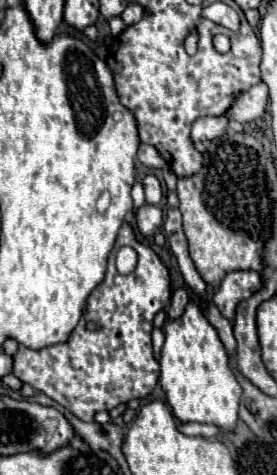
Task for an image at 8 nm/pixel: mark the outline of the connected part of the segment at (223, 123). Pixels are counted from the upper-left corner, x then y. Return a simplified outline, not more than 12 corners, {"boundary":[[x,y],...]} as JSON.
{"boundary":[[228,115],[200,117],[192,141],[212,141],[226,133]]}

